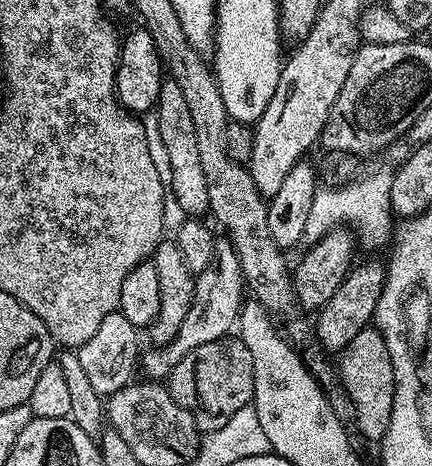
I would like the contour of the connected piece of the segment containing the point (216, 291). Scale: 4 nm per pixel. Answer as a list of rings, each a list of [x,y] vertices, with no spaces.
[[[226,236],[216,237],[213,260],[209,260],[209,264],[205,264],[205,268],[201,268],[201,272],[195,275],[193,300],[189,304],[189,313],[185,316],[185,320],[181,320],[181,328],[177,328],[177,336],[173,336],[173,340],[167,342],[164,346],[155,346],[150,348],[151,350],[144,349],[142,351],[142,377],[147,380],[166,379],[170,375],[172,368],[181,360],[181,356],[193,352],[193,348],[201,348],[201,344],[209,344],[209,340],[228,337],[236,329],[239,320],[239,307],[243,305],[244,301],[245,283],[241,272],[241,260],[237,260],[237,252]]]

